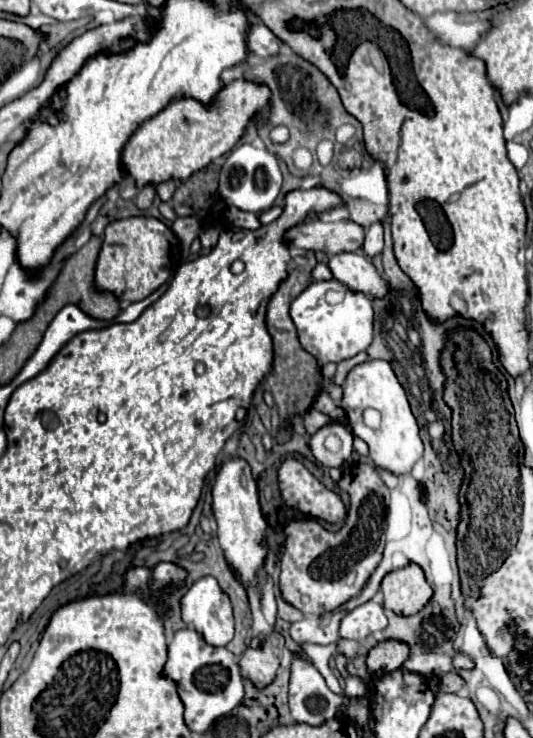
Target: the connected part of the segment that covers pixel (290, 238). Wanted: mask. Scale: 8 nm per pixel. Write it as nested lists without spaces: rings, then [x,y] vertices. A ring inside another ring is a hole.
[[[342,207],[308,215],[302,223],[284,233],[284,243],[288,247],[334,255],[342,251],[360,251],[364,233],[364,227],[352,223],[349,212]]]

